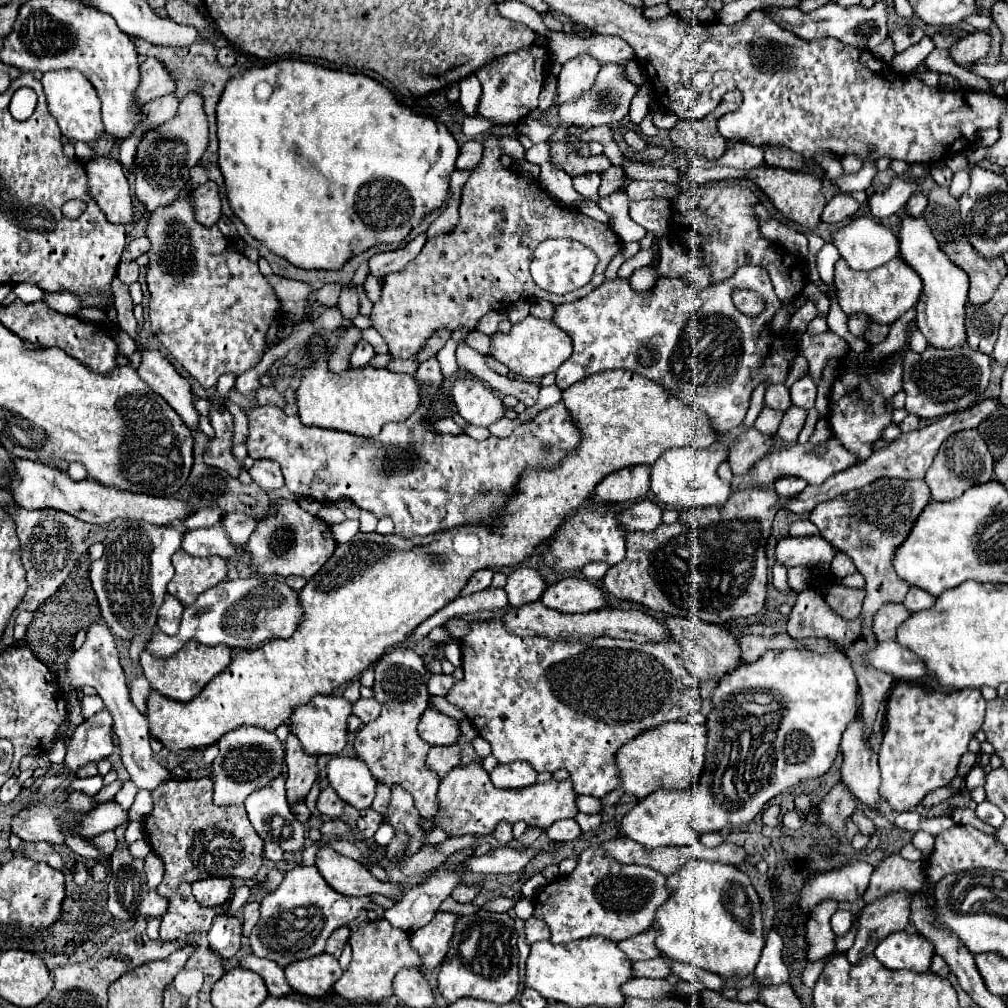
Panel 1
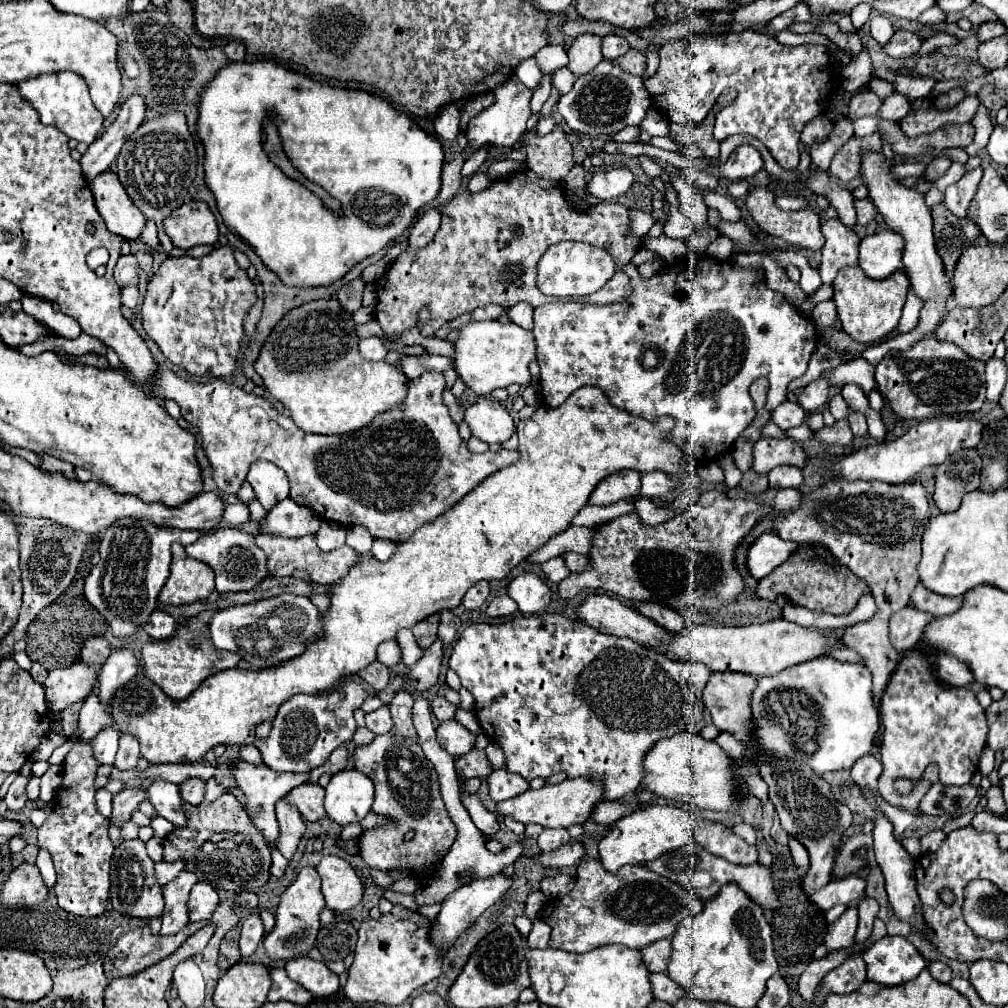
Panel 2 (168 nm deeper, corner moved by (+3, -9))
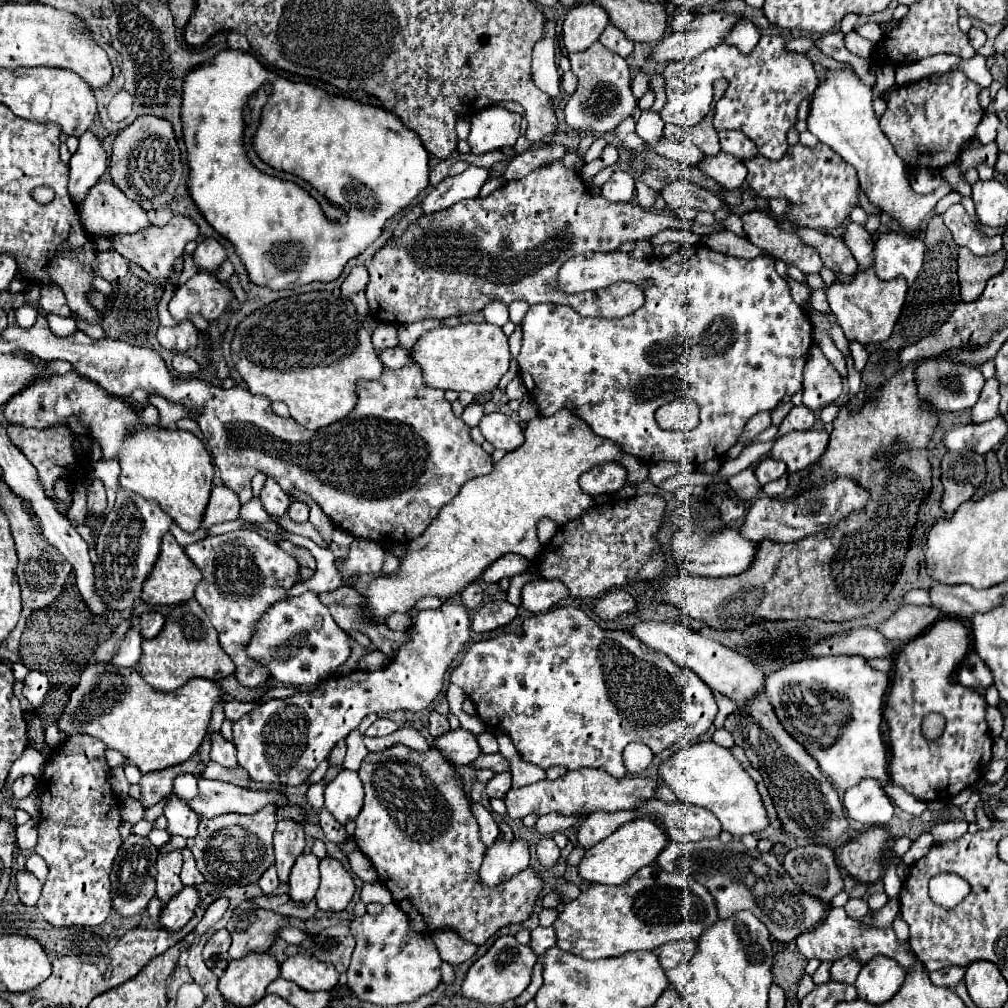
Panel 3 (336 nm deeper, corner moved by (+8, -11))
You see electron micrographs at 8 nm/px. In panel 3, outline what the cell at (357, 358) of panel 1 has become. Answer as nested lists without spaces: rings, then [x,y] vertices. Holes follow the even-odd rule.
[[[379,322],[377,328],[371,334],[373,338],[373,348],[379,352],[379,348],[393,348],[399,346],[399,338],[397,338],[397,324],[391,322]]]

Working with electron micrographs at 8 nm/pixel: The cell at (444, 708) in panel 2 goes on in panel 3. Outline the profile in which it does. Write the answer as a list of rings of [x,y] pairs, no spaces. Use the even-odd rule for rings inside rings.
[[[431,712],[431,716],[429,716],[429,734],[433,738],[439,738],[443,732],[449,732],[447,718],[441,716],[439,712]]]

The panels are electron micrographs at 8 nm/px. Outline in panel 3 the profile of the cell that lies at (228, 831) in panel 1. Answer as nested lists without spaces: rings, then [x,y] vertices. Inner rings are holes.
[[[265,806],[255,814],[223,814],[215,818],[201,818],[199,836],[187,840],[187,848],[195,854],[197,868],[209,884],[247,886],[273,864],[273,832],[277,826],[277,808]]]

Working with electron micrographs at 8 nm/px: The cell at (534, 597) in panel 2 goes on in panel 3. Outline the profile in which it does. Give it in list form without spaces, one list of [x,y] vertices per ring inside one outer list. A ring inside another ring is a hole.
[[[531,580],[523,586],[523,608],[539,614],[539,612],[547,612],[549,608],[553,608],[559,600],[569,596],[569,588],[561,582],[561,580]]]

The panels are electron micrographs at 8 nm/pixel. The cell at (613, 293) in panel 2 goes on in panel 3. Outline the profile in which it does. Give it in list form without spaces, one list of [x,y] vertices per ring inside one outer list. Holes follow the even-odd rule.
[[[561,160],[535,168],[527,178],[519,182],[509,182],[485,198],[463,200],[443,212],[423,214],[417,222],[409,224],[403,236],[391,238],[383,248],[379,248],[369,264],[369,282],[365,294],[369,300],[369,310],[373,318],[383,322],[417,322],[423,318],[449,318],[483,310],[489,302],[501,300],[511,304],[513,300],[535,302],[555,302],[567,304],[581,316],[603,316],[621,318],[643,304],[643,292],[629,282],[611,284],[605,290],[565,294],[557,290],[557,274],[569,256],[581,252],[613,252],[619,244],[637,238],[651,238],[665,228],[693,230],[693,220],[681,220],[669,212],[647,210],[637,204],[611,204],[603,198],[595,198],[587,192],[579,178],[579,172],[567,168]]]

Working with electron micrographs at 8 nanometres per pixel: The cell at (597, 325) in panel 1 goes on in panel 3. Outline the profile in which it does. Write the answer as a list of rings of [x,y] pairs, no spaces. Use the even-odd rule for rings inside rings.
[[[681,246],[677,252],[673,252],[671,256],[665,258],[633,258],[629,253],[620,251],[614,252],[583,252],[577,256],[569,258],[563,264],[563,270],[559,272],[559,290],[567,292],[567,294],[575,294],[575,292],[585,292],[585,290],[599,290],[606,288],[616,282],[633,282],[637,286],[643,286],[647,280],[653,282],[653,286],[645,288],[645,304],[623,318],[585,318],[581,314],[577,314],[571,306],[563,306],[563,304],[551,304],[551,302],[539,302],[539,304],[531,304],[523,322],[521,322],[521,330],[523,330],[523,342],[521,342],[521,352],[517,356],[519,362],[519,372],[521,372],[521,380],[527,388],[527,392],[535,398],[539,412],[543,416],[553,416],[557,410],[567,408],[571,410],[575,416],[579,416],[597,436],[613,440],[615,444],[619,444],[621,450],[625,450],[627,454],[647,462],[647,464],[655,464],[661,460],[671,460],[671,462],[681,462],[681,464],[703,464],[707,460],[719,458],[723,456],[741,436],[745,424],[749,422],[751,416],[765,412],[765,410],[773,410],[783,396],[793,396],[795,392],[799,392],[803,388],[803,364],[807,360],[807,352],[811,348],[811,334],[813,334],[813,326],[807,320],[807,316],[803,314],[803,310],[799,312],[799,304],[793,302],[791,292],[787,282],[775,272],[775,262],[767,256],[757,256],[753,260],[745,260],[745,258],[737,258],[737,256],[729,256],[729,254],[721,254],[715,250],[709,250],[705,246]],[[643,382],[653,382],[655,386],[649,386],[649,392],[639,394],[639,388],[643,386]],[[679,398],[691,398],[699,410],[701,410],[701,422],[697,424],[697,428],[689,430],[689,432],[679,432],[679,430],[663,430],[659,428],[657,420],[655,420],[655,410],[667,402],[679,400]]]

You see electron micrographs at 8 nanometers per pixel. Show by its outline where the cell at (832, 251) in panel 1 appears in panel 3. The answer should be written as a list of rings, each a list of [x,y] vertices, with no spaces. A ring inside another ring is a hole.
[[[851,342],[849,348],[851,348],[851,356],[853,356],[853,362],[855,362],[855,368],[861,372],[865,362],[867,362],[867,358],[869,358],[869,350],[859,342]]]

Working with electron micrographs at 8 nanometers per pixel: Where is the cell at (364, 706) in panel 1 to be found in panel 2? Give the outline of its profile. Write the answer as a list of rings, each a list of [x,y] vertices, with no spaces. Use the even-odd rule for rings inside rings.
[[[380,706],[378,710],[366,714],[366,728],[370,728],[374,734],[386,734],[392,728],[388,706]]]

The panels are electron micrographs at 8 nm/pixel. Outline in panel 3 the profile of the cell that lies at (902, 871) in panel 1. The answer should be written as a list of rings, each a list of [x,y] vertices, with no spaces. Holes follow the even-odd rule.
[[[839,960],[831,966],[831,978],[837,982],[855,984],[859,970],[861,970],[861,964],[855,964],[853,960]]]

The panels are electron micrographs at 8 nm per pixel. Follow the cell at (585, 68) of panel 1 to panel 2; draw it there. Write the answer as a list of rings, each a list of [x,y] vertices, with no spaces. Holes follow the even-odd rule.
[[[580,34],[572,48],[568,50],[568,70],[580,78],[588,72],[592,72],[596,68],[596,64],[602,60],[602,54],[600,54],[600,36],[592,36],[592,34]]]

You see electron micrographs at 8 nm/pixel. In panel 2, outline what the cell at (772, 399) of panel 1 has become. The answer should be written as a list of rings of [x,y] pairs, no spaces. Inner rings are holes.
[[[782,402],[774,412],[772,412],[772,422],[782,428],[782,430],[788,430],[788,428],[794,428],[794,426],[800,426],[802,420],[804,420],[804,410],[796,404],[796,402]]]

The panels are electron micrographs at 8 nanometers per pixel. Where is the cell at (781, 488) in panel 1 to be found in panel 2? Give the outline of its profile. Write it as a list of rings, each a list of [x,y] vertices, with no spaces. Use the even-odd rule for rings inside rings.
[[[782,466],[780,470],[772,470],[768,474],[770,488],[800,488],[804,484],[802,470],[794,466]]]

